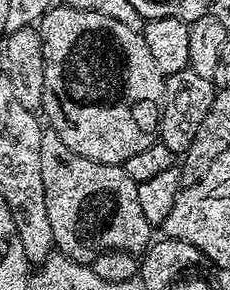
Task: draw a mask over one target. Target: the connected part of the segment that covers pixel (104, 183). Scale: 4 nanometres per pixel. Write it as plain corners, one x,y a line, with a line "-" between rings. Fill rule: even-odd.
50,128
44,129
41,136
41,180
45,188
45,212
49,216
49,228
53,228
55,250
69,260
90,264
96,256
108,252
139,256
152,241
153,227
149,220
145,220
145,212
141,212
141,204
137,201
139,183
125,176
122,165
106,166
77,156

